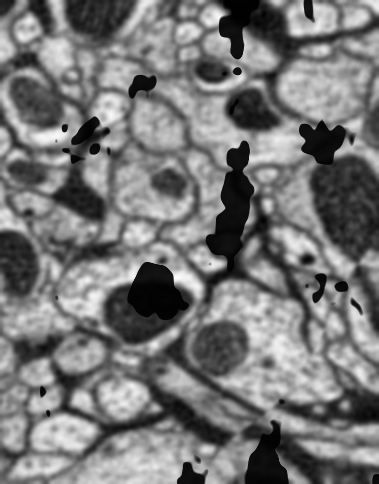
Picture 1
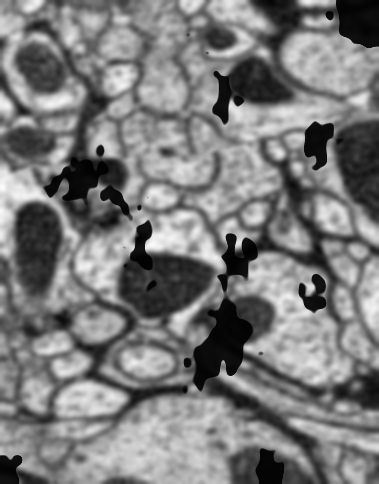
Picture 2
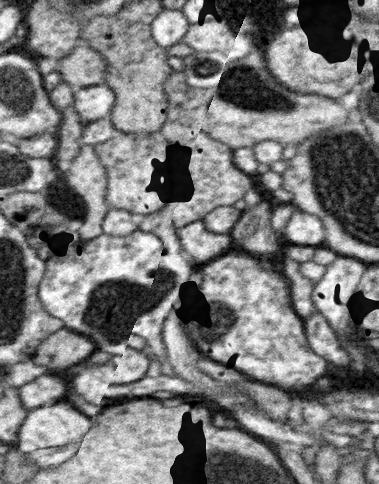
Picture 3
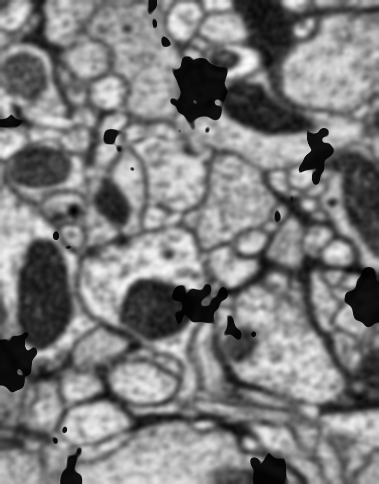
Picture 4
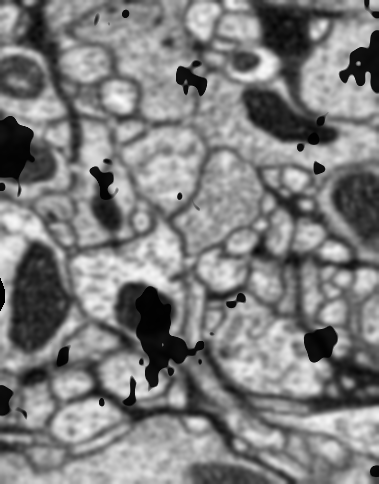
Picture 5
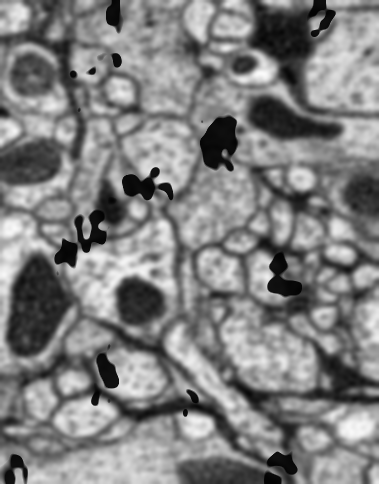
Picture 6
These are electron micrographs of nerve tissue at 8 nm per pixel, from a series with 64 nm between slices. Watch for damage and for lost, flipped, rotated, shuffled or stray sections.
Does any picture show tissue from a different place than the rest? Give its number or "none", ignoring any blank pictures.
none

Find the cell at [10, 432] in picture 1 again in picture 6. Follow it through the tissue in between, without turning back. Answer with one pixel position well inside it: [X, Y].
[41, 400]

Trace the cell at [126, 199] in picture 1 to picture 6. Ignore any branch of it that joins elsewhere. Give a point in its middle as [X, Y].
[164, 151]

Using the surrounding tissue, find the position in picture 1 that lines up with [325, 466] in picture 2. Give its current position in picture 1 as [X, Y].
[319, 483]

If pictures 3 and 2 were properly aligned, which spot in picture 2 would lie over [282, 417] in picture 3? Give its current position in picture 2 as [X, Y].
[310, 412]

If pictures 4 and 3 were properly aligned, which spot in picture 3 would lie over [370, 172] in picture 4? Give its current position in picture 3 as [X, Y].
[367, 155]

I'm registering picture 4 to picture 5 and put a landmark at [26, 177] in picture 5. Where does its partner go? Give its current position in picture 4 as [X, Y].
[41, 181]

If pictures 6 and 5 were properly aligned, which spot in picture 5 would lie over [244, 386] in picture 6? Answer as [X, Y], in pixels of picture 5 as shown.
[243, 390]

